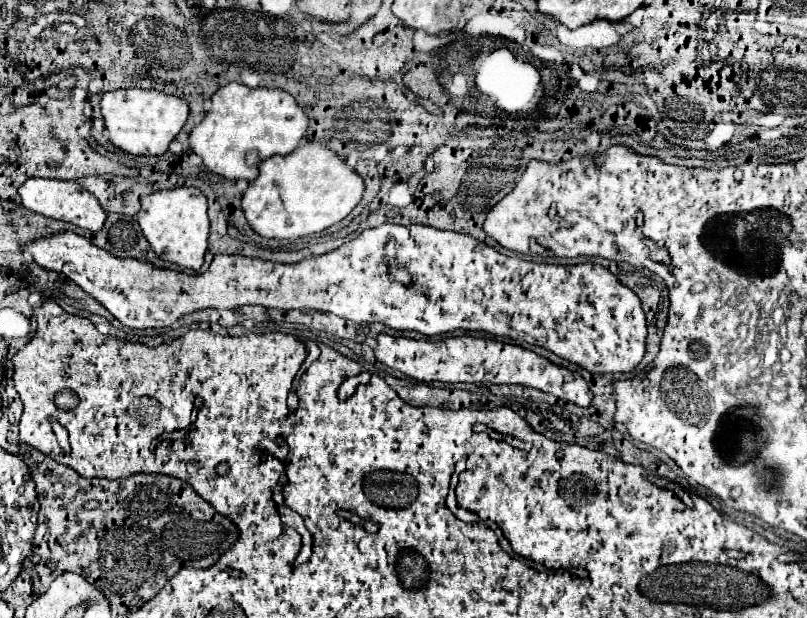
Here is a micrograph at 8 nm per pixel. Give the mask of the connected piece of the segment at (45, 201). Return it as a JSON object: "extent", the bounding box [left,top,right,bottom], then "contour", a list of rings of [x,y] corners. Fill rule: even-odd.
{"extent":[18,178,106,232],"contour":[[[30,178],[18,188],[18,194],[22,198],[22,206],[28,208],[30,212],[36,212],[36,214],[42,214],[42,216],[54,218],[54,220],[64,220],[64,222],[70,222],[84,230],[90,230],[90,232],[98,232],[106,222],[106,212],[102,210],[98,200],[76,182]]]}

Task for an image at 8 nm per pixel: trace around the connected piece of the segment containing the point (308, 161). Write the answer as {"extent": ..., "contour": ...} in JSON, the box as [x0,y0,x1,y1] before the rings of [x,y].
{"extent":[242,142,364,238],"contour":[[[306,142],[288,156],[272,156],[258,166],[258,178],[242,194],[242,210],[252,230],[264,238],[304,238],[344,220],[364,194],[362,178],[332,150]]]}

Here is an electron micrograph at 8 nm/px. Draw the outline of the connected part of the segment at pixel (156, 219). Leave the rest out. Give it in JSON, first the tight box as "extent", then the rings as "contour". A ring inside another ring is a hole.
{"extent":[136,188,208,270],"contour":[[[172,188],[154,192],[142,198],[142,208],[136,214],[138,226],[152,250],[166,262],[180,264],[190,270],[200,270],[204,264],[204,254],[208,246],[208,216],[206,216],[206,196],[198,188]]]}

